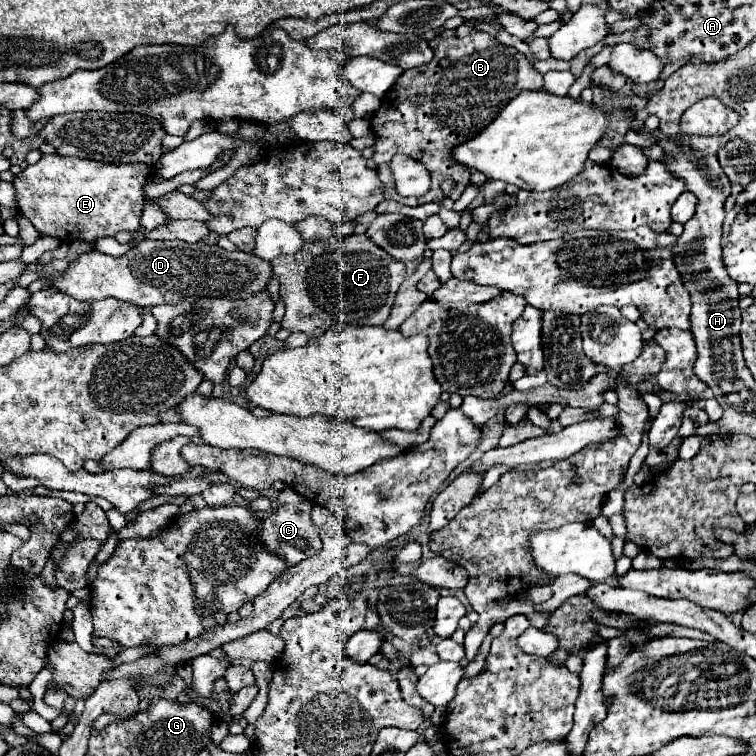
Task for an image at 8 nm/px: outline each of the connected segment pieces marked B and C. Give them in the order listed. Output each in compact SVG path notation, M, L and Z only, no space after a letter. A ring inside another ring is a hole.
M474 21L462 23L454 31L442 31L442 35L428 45L434 51L432 63L404 71L392 91L382 97L382 105L372 117L372 133L376 137L374 161L378 163L380 179L386 181L386 177L390 177L390 159L396 153L408 153L412 159L420 161L432 177L430 191L422 197L400 197L396 185L386 185L386 197L412 207L442 203L444 197L456 201L470 183L470 171L456 165L452 147L472 139L488 127L520 91L544 89L542 75L534 71L532 63L528 63L522 53L498 43L496 37L488 33L476 31ZM444 179L454 181L448 195L442 193L440 187Z
M286 487L278 497L278 507L272 511L272 515L266 515L262 521L260 541L264 543L264 547L270 549L272 553L280 555L282 559L286 559L290 565L296 565L296 563L316 555L322 547L322 539L310 519L312 507L314 505L308 499L304 499L302 495L298 495L296 491Z

